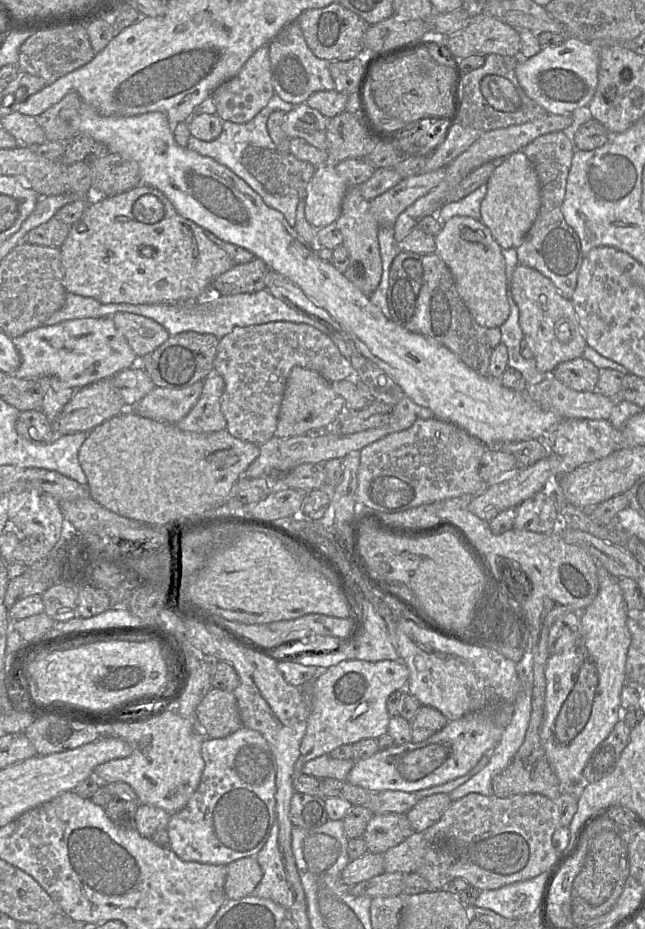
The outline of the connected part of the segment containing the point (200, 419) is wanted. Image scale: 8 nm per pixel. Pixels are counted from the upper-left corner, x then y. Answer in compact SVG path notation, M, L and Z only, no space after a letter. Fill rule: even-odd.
M216 372L208 375L197 403L175 426L182 431L194 433L227 430L227 421L221 411L224 389L225 381L221 375Z

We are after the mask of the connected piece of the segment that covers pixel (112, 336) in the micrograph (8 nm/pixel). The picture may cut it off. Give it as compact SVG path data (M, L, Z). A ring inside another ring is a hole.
M111 317L80 318L53 325L41 325L14 338L13 343L21 357L21 364L14 376L21 379L56 376L74 389L87 386L101 379L110 378L132 366L141 366L140 358L129 346L124 336L117 330Z

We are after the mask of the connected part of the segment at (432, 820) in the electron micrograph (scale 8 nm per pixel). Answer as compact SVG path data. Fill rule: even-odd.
M447 793L433 794L420 799L406 813L414 832L423 832L435 824L451 803L452 800Z

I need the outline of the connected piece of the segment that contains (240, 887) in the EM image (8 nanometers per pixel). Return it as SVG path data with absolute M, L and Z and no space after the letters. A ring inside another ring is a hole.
M256 856L235 860L227 865L224 891L227 899L237 900L252 894L263 877Z

